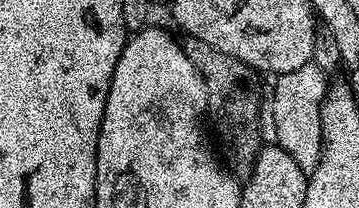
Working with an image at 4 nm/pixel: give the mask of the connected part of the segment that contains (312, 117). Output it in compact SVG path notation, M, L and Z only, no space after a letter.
M314 63L301 66L300 70L290 71L289 74L283 74L276 77L274 81L275 88L272 87L271 93L274 98L274 119L276 119L277 144L280 148L286 150L304 171L310 172L315 168L322 152L323 131L320 126L320 106L326 96L327 76Z

